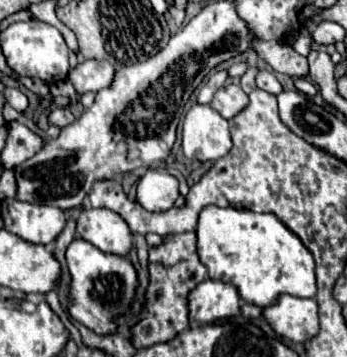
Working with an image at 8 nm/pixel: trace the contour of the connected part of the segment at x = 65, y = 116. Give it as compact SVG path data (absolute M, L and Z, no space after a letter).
M61 107L61 109L53 109L49 113L49 123L57 125L57 127L67 127L69 123L75 121L75 115L71 113L69 107Z

